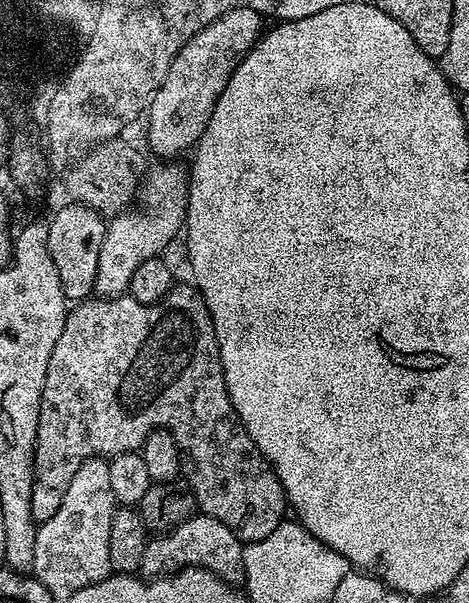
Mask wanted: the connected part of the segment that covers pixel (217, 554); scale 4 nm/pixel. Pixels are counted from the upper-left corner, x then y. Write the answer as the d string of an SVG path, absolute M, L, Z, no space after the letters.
M197 513L173 530L149 537L146 552L142 552L139 573L144 576L171 576L187 566L200 566L220 575L225 582L243 583L245 543L226 524L214 520L208 514Z

